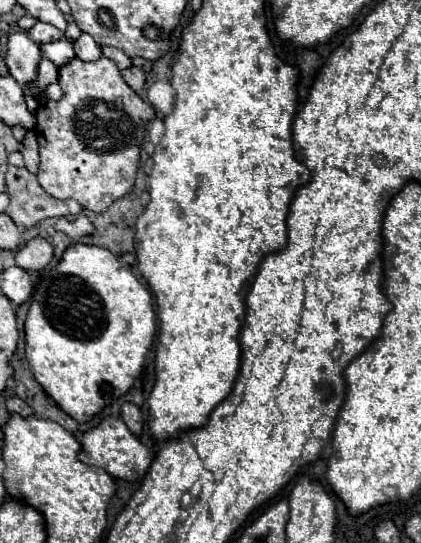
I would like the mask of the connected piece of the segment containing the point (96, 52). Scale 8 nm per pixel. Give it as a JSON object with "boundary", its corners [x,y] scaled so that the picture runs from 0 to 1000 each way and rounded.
{"boundary":[[[195,61],[181,76],[176,76],[176,90],[181,90],[181,105],[200,109],[200,112],[228,112],[242,105],[242,94],[238,87],[228,83],[228,76],[209,64],[209,61]]]}

